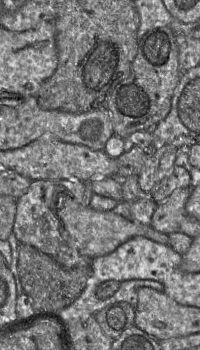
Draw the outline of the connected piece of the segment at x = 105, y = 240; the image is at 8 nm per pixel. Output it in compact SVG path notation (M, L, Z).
M65 193L57 194L53 199L53 210L68 232L73 245L82 256L90 259L112 253L120 245L133 237L142 236L160 244L168 245L168 235L138 222L124 218L110 211L97 211L89 206L77 203Z

